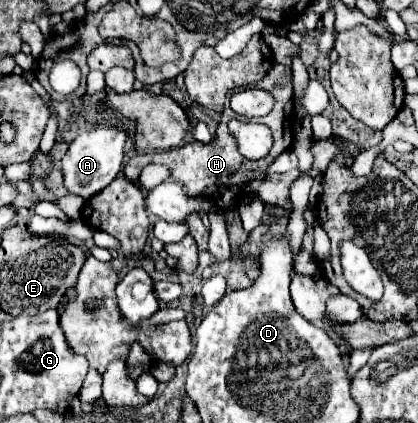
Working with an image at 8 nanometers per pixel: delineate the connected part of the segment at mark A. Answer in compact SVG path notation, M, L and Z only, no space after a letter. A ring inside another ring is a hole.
M84 129L68 147L66 155L62 157L62 173L64 173L64 187L68 193L78 195L82 199L94 197L98 191L106 189L122 169L124 161L124 141L126 133L120 129Z

